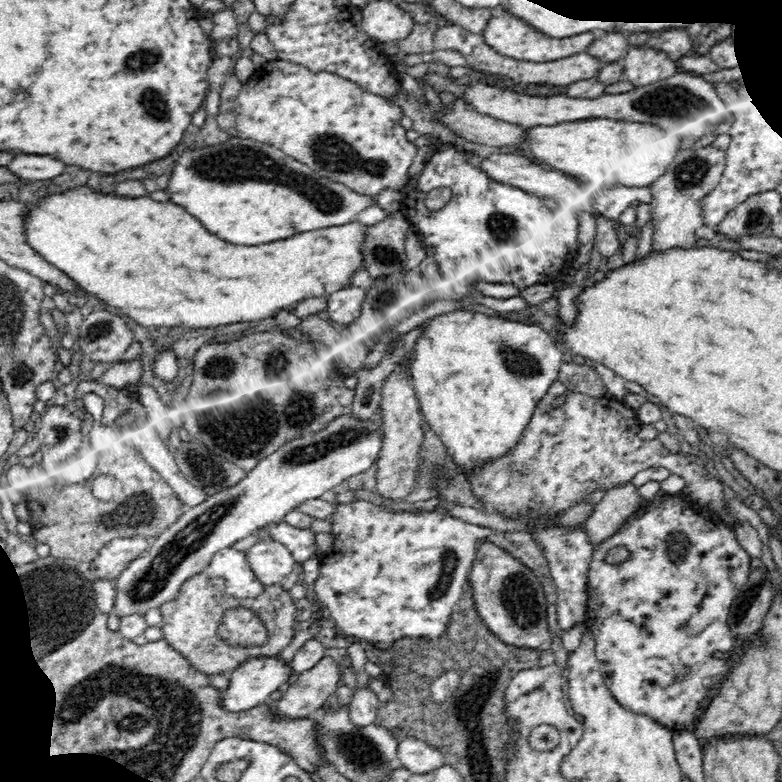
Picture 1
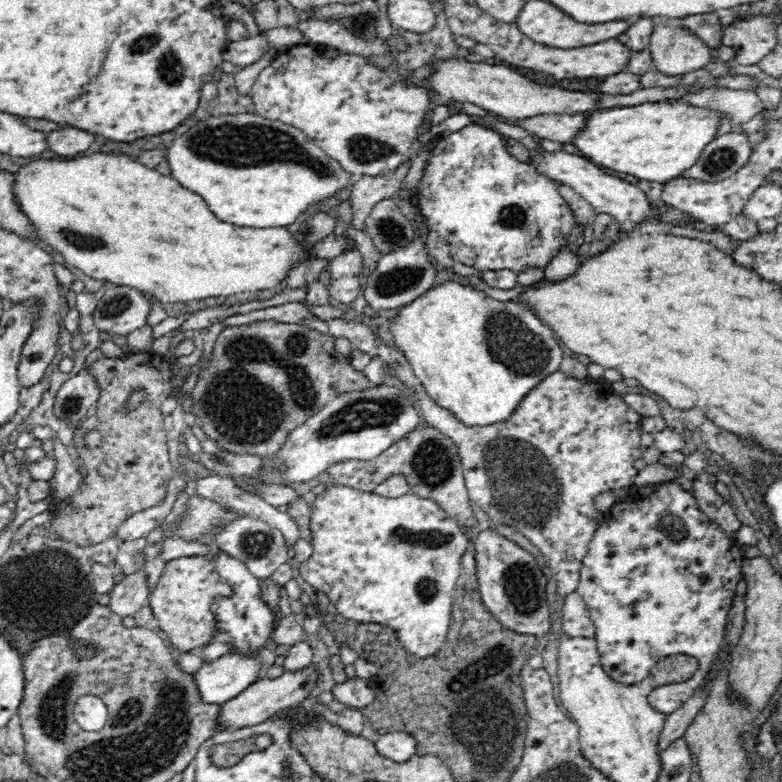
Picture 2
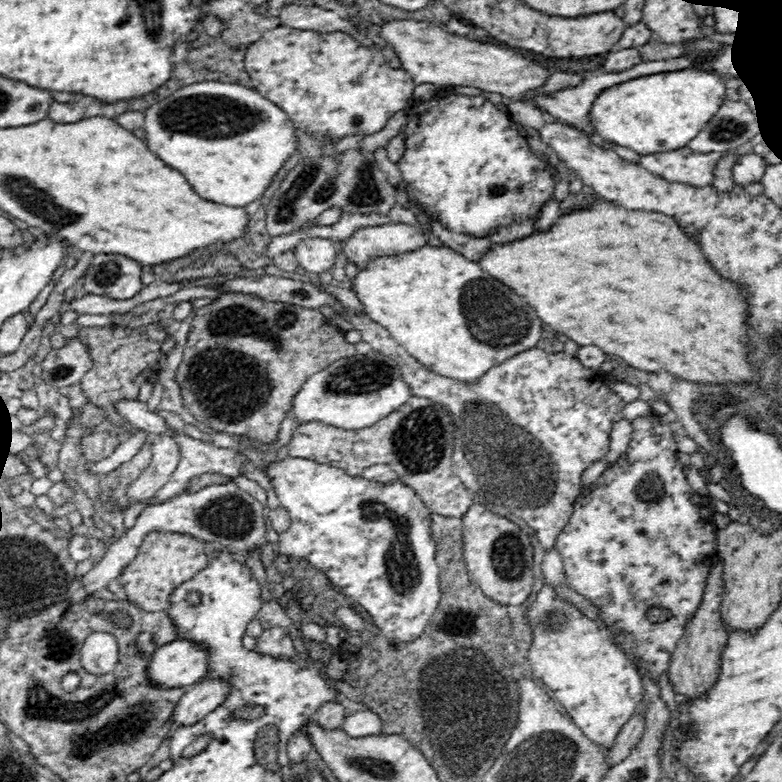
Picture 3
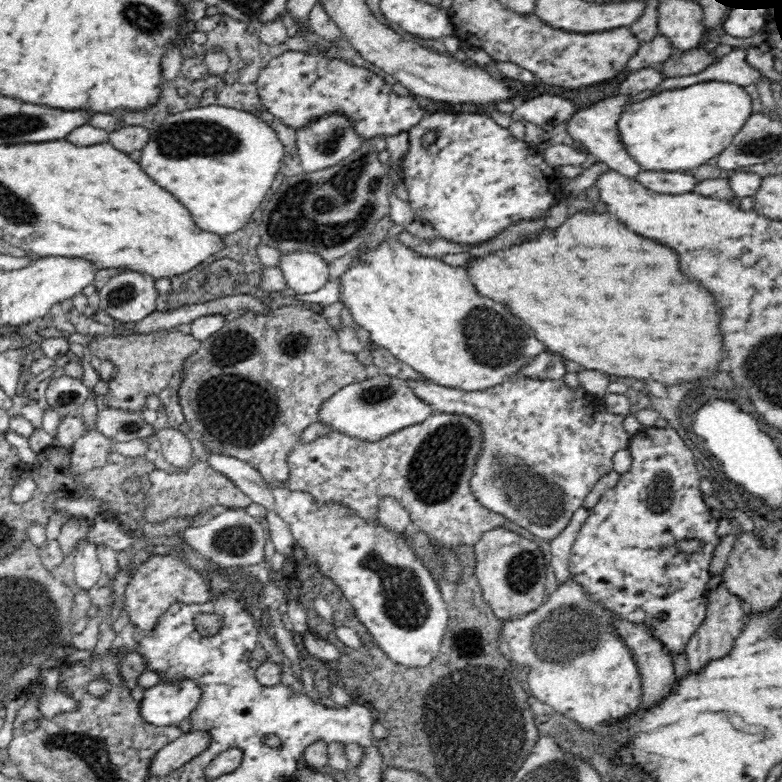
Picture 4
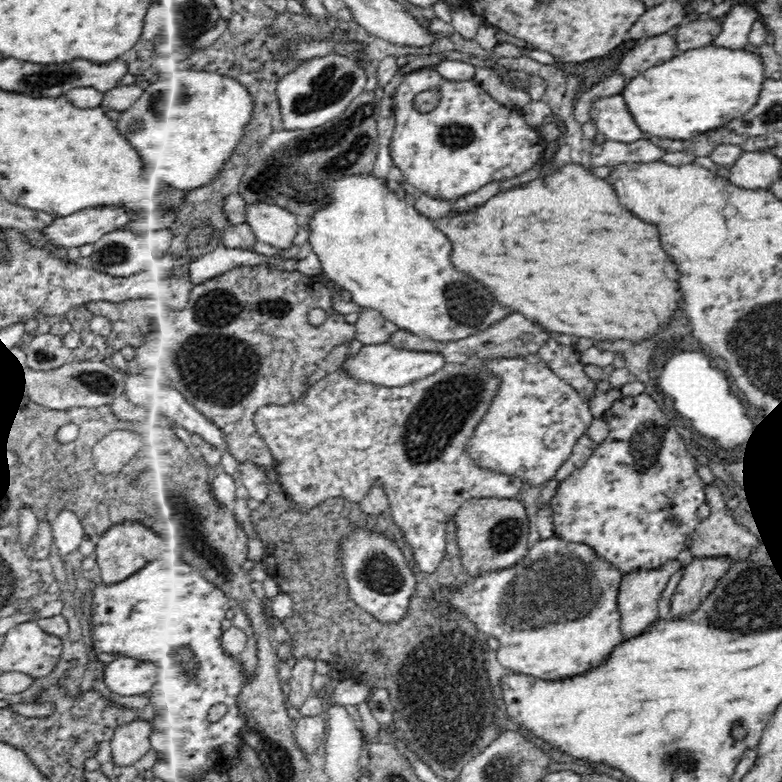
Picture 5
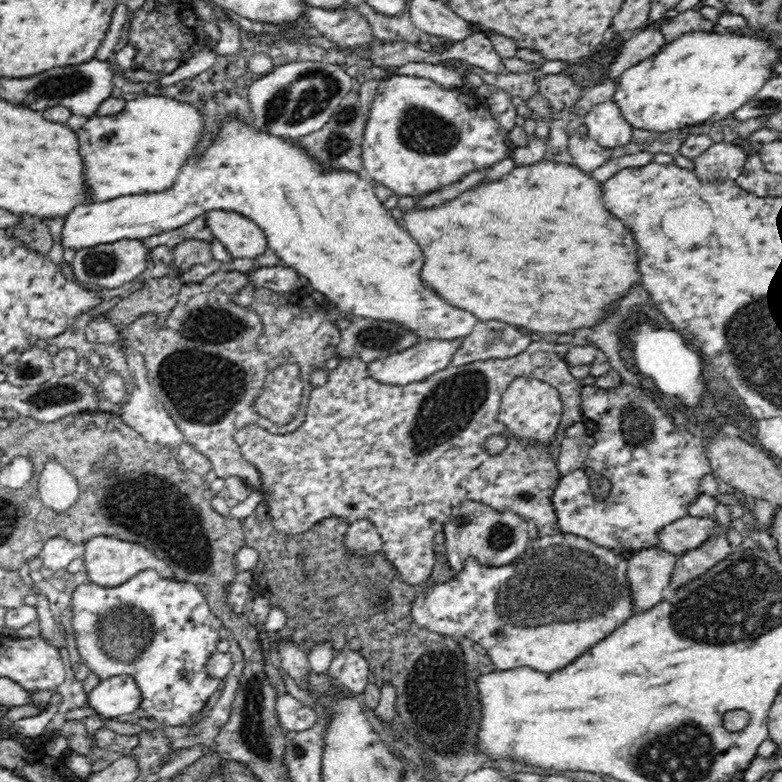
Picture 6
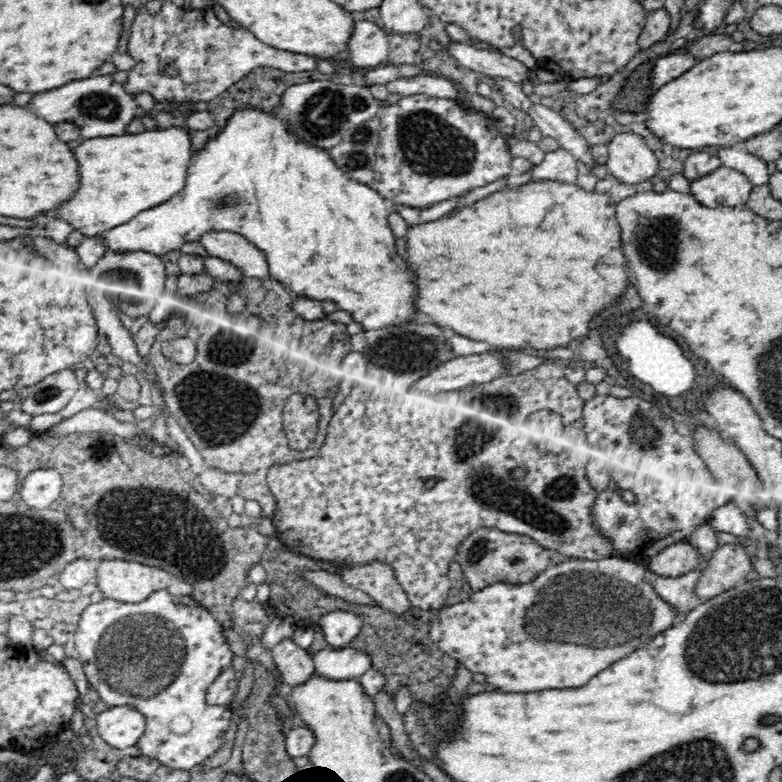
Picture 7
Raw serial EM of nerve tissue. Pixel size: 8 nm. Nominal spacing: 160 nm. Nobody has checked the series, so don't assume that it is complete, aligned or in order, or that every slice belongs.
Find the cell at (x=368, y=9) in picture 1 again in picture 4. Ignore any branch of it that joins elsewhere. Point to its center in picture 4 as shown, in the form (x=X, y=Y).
(x=428, y=20)

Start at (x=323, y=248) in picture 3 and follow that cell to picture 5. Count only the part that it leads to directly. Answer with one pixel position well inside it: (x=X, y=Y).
(x=273, y=226)

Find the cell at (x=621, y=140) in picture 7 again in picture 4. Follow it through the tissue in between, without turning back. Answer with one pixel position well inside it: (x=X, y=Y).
(x=595, y=127)

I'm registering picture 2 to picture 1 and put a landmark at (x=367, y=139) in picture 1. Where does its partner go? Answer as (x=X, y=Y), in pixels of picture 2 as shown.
(x=389, y=125)

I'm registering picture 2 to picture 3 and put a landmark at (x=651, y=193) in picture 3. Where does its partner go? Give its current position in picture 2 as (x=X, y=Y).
(x=662, y=216)

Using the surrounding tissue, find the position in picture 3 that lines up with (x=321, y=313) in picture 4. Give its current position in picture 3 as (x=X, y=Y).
(x=310, y=288)

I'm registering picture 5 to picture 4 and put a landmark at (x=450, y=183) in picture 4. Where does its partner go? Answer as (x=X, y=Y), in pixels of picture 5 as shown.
(x=445, y=149)

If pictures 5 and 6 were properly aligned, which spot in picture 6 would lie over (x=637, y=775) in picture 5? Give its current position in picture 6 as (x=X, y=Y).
(x=646, y=775)

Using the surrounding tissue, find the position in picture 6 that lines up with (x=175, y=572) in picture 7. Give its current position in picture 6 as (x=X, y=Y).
(x=152, y=549)

